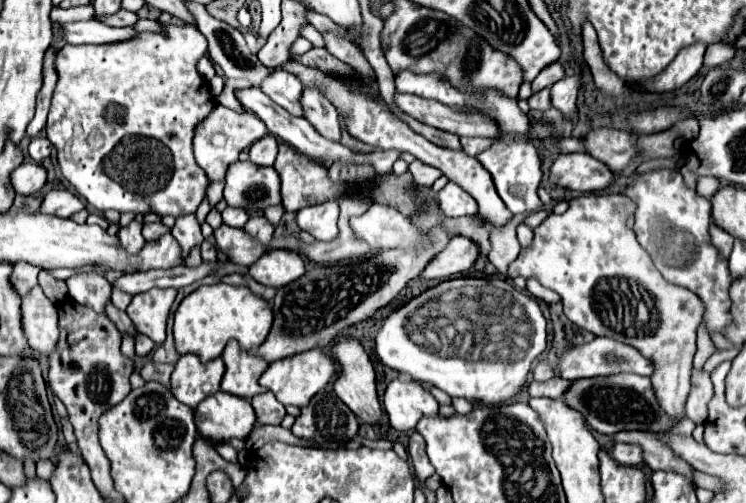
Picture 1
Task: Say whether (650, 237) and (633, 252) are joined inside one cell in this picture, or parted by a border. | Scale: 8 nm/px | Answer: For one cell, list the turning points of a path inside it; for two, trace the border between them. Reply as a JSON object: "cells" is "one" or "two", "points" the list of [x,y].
{"cells":"two","points":[[632,228],[640,246],[648,252],[658,272],[668,282],[688,288],[688,290],[701,297],[701,299]]}

